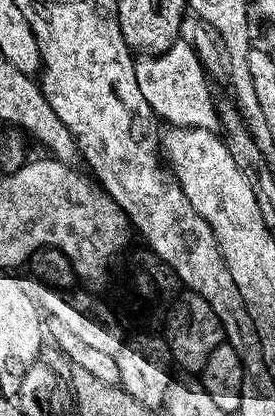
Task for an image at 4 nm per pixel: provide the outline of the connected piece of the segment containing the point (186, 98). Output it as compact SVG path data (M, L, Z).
M189 42L173 43L158 55L139 54L134 68L136 85L140 85L144 101L148 101L159 120L166 122L167 119L167 124L175 127L199 127L205 131L214 131L219 126L218 103L206 80L207 68Z

